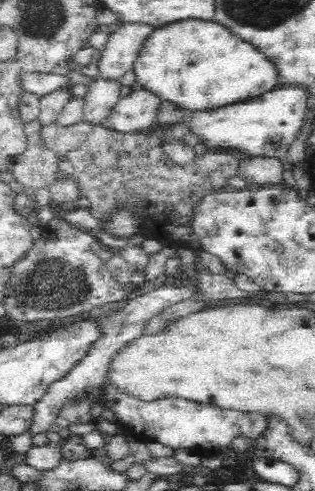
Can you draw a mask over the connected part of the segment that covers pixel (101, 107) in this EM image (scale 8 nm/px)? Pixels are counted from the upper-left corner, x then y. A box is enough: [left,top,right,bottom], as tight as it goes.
[83,78,120,126]

